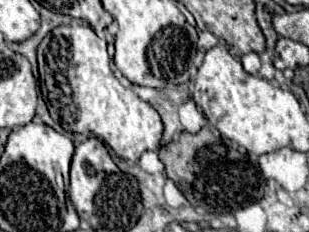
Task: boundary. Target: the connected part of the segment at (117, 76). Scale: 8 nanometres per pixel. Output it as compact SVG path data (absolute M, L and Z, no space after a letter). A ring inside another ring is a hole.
M72 17L71 23L77 23L77 25L65 25L65 27L61 27L61 33L69 41L71 61L75 65L75 77L69 79L69 85L73 89L73 103L79 109L77 131L79 133L89 131L89 133L97 135L119 157L123 157L123 159L127 159L127 163L131 161L131 165L139 167L135 163L139 161L143 151L159 149L163 123L161 123L161 117L157 115L157 111L149 103L139 99L137 94L142 94L142 87L133 85L115 66L113 43L118 31L117 23L113 20L111 25L104 29L106 38L103 35L101 39L99 39L100 36L97 37L93 27L87 21ZM109 46L113 46L114 52L109 51Z

